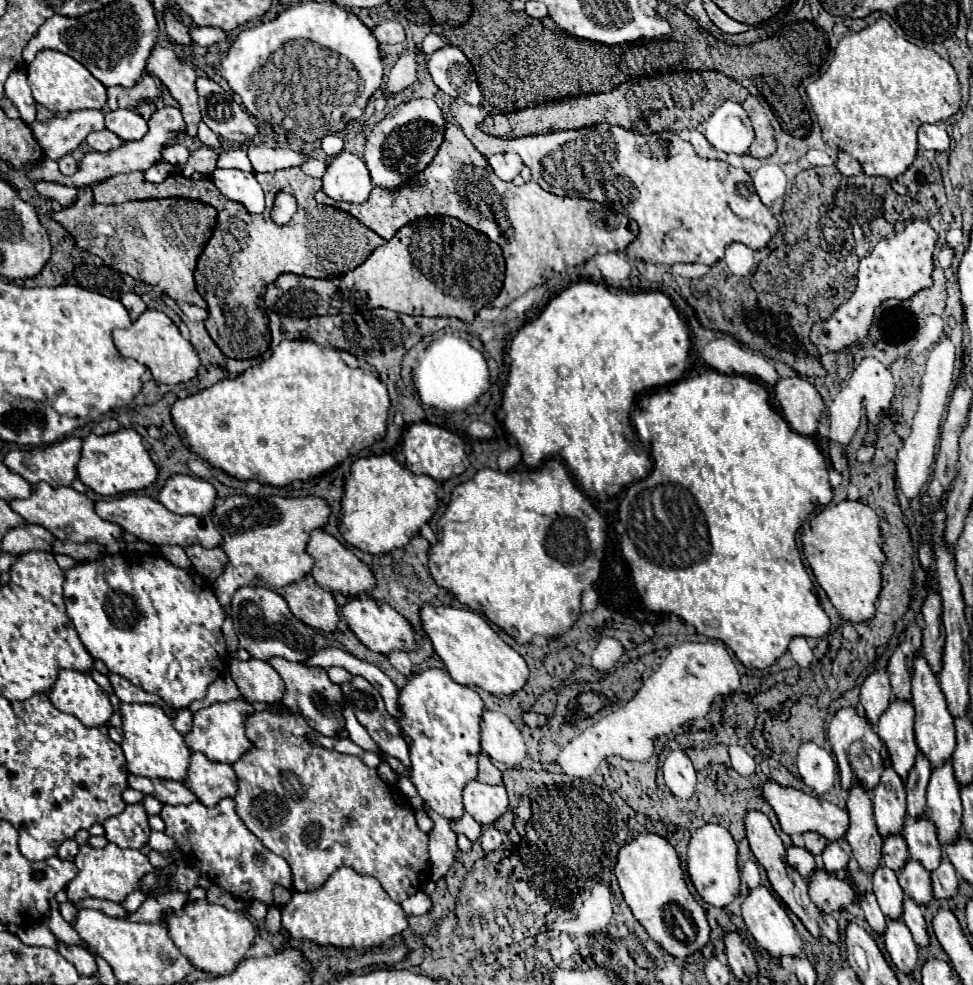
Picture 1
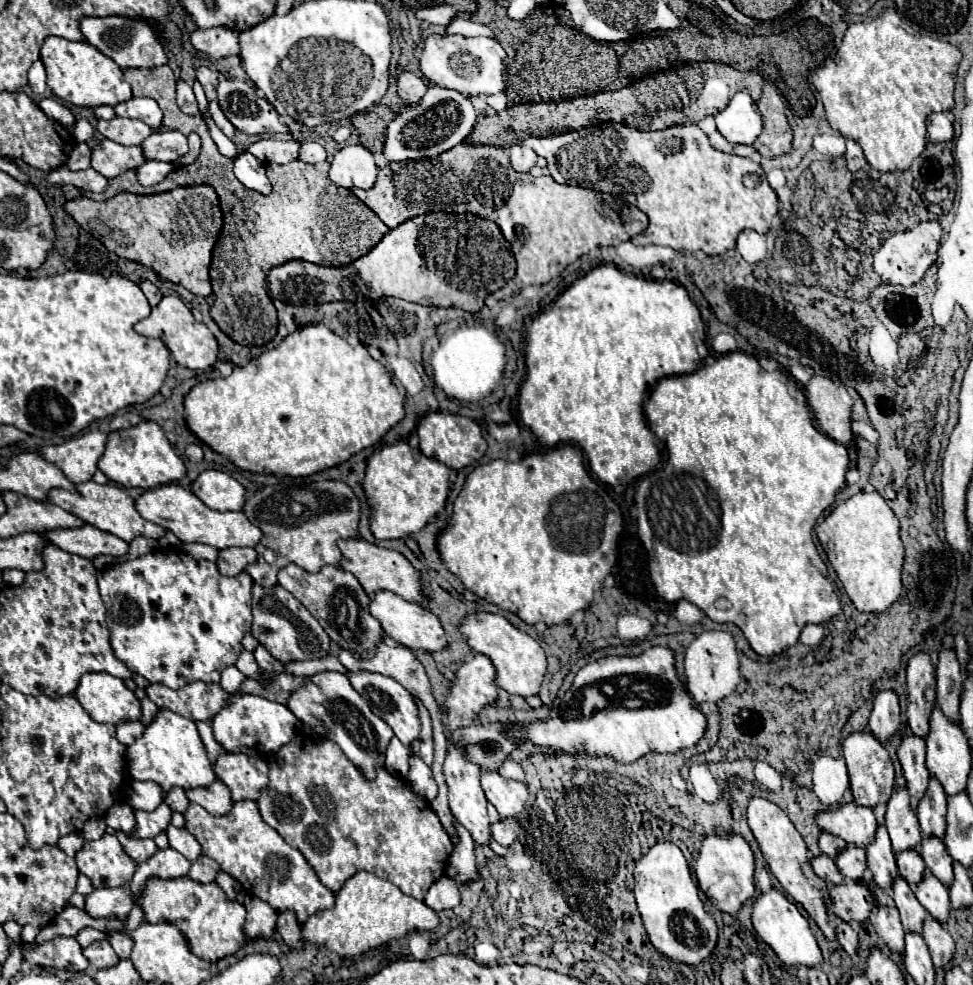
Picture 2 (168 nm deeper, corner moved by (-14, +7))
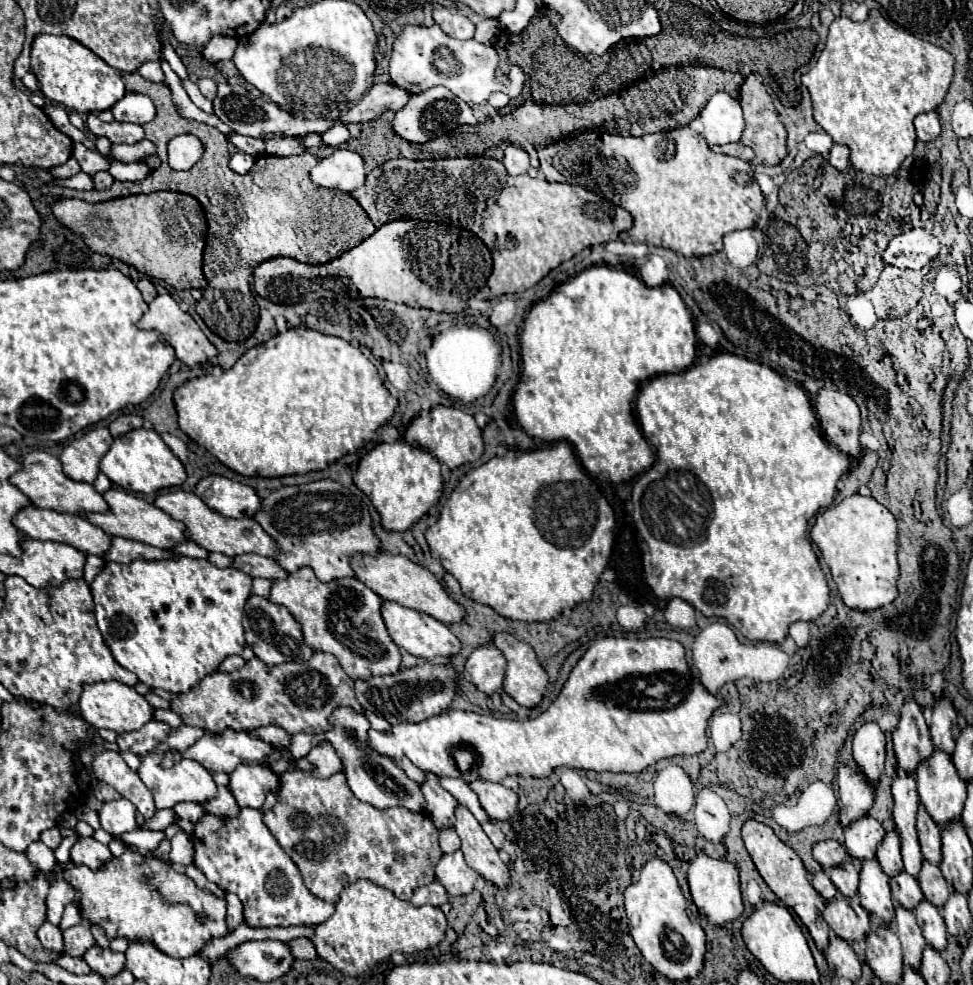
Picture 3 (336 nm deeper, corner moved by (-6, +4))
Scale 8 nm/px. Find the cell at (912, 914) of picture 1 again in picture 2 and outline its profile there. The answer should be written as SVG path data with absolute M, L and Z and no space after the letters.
M928 918L924 922L924 932L922 938L926 940L926 946L930 950L934 968L946 968L950 964L950 960L954 958L954 940L948 934L948 930L936 922L934 918Z

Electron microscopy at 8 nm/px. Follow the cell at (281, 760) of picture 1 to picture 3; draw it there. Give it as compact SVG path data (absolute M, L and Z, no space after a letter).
M308 759L294 761L292 771L280 773L278 801L272 809L262 811L266 827L272 831L280 847L298 865L304 885L324 901L338 901L340 891L356 879L368 879L380 887L390 889L398 899L410 901L414 889L424 887L436 879L434 869L442 857L438 845L438 829L426 813L414 813L406 807L376 809L370 803L360 801L348 787L344 771L338 771L326 779L314 775L314 765Z

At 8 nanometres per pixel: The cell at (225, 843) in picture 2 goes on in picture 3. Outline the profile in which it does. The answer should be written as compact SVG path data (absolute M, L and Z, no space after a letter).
M244 807L236 817L216 817L216 815L204 815L196 825L192 833L194 843L194 865L210 879L214 881L222 891L236 893L244 905L244 919L252 927L292 927L292 925L318 925L326 921L334 913L334 905L318 899L312 895L302 875L296 867L296 863L284 853L284 849L278 845L276 837L268 831L268 827L262 821L262 813L258 809Z

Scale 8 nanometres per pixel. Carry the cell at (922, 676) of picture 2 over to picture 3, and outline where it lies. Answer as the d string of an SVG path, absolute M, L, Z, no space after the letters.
M906 699L900 709L900 721L892 733L898 767L914 773L918 759L926 759L934 751L934 743L922 713L922 707L914 699Z

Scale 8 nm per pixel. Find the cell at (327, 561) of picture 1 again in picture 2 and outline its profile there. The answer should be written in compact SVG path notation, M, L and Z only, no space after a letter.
M354 538L354 540L340 540L338 548L342 550L342 570L352 572L358 582L362 584L362 588L374 596L378 590L390 590L398 596L402 596L408 602L418 602L424 604L428 598L424 596L422 588L422 574L410 564L410 560L406 556L402 556L396 550L388 550L376 544L370 544L362 538Z

